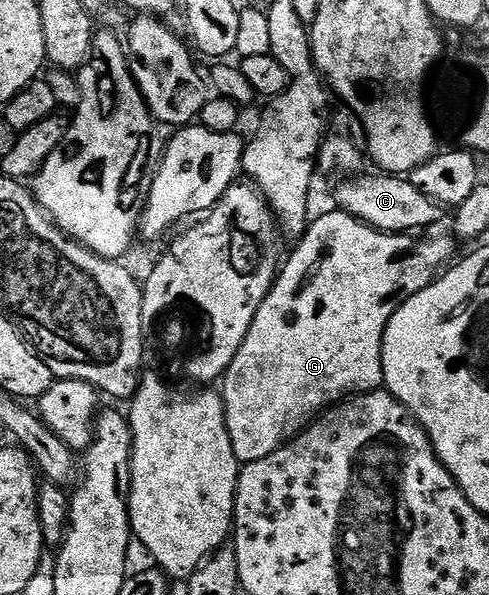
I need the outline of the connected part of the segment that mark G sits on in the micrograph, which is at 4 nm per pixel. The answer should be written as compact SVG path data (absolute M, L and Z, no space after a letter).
M334 212L327 213L324 217L317 218L316 221L314 218L308 224L307 232L298 238L296 245L299 246L292 251L291 258L288 261L286 258L282 262L275 284L267 292L267 298L261 303L261 307L253 319L253 327L249 327L249 335L245 335L245 343L241 343L233 363L221 378L221 386L223 385L221 396L227 416L229 439L233 443L233 451L241 463L265 459L269 455L273 455L273 451L277 451L289 441L294 441L316 417L330 409L332 405L360 393L376 392L383 385L383 336L389 319L410 297L417 295L417 291L421 291L426 285L431 284L436 277L440 276L444 266L456 256L456 254L454 255L456 242L450 236L448 236L449 238L431 237L428 241L418 241L415 238L418 236L405 233L383 233L379 229L365 224L364 221L350 217L345 212Z

